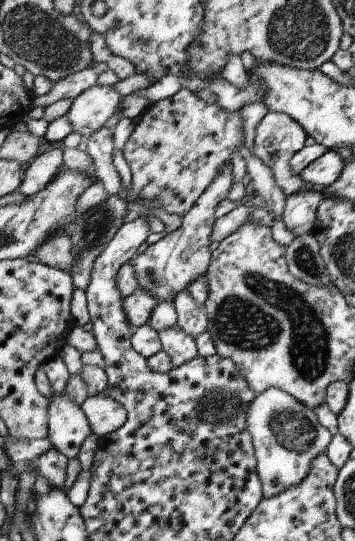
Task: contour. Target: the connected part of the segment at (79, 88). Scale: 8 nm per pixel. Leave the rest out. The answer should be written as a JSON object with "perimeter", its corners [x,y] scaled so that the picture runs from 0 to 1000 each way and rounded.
{"perimeter":[[[276,116],[262,126],[239,126],[214,137],[192,139],[177,150],[161,152],[135,172],[96,179],[90,185],[93,198],[121,198],[127,201],[135,194],[166,185],[208,185],[245,165],[273,157],[273,142],[304,126],[299,116]]]}

